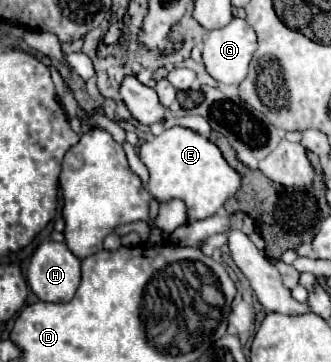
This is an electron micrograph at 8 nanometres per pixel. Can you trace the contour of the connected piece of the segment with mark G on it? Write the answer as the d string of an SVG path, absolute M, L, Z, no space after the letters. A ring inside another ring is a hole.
M234 17L226 27L214 29L214 31L208 33L208 39L204 41L204 47L202 47L202 57L204 57L206 71L218 83L238 85L248 75L248 63L250 63L256 47L258 47L258 37L256 37L254 29L248 25L246 19Z

